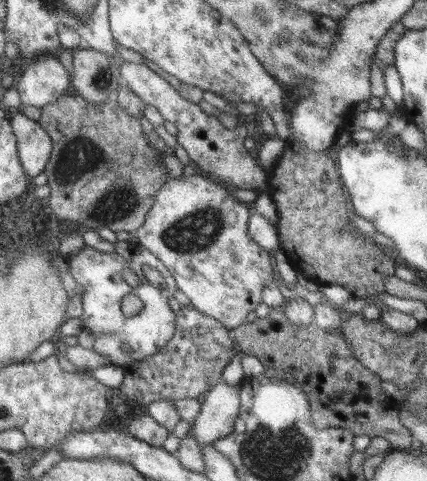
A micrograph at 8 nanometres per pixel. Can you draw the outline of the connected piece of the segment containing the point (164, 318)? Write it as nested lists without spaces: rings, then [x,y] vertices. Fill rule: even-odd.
[[[89,246],[80,249],[76,255],[68,257],[62,262],[77,285],[77,295],[82,303],[82,313],[78,317],[83,329],[89,330],[95,335],[92,350],[99,355],[107,356],[109,363],[118,366],[126,366],[135,360],[143,359],[157,353],[163,347],[175,331],[175,315],[167,306],[167,299],[178,290],[169,270],[155,258],[150,251],[143,247],[134,247],[132,259],[125,261],[117,253],[102,253]],[[141,267],[151,267],[159,271],[163,277],[163,287],[157,288],[149,284]],[[129,268],[137,274],[139,285],[130,287],[121,277],[121,269]],[[132,293],[142,302],[142,309],[134,316],[125,317],[119,310],[119,303],[123,295]],[[121,345],[127,345],[130,351],[121,350]]]

